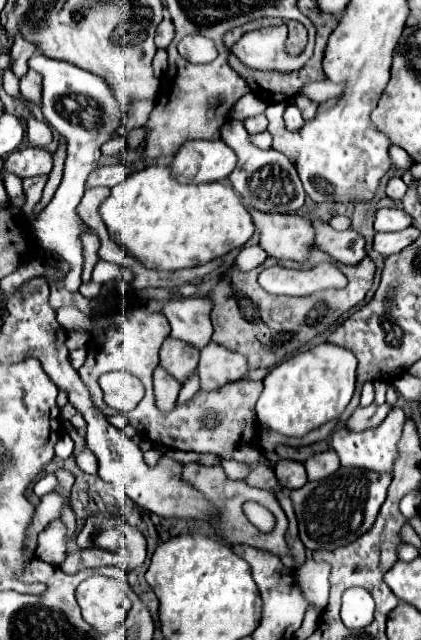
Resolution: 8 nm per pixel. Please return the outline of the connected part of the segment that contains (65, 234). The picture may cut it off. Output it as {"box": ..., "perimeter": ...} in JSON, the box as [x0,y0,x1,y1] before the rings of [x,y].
{"box":[29,54,133,292],"perimeter":[[[35,54],[29,60],[29,66],[43,74],[43,100],[41,100],[43,116],[67,140],[67,158],[61,186],[57,188],[53,200],[39,212],[39,218],[35,218],[31,228],[37,242],[45,250],[55,250],[69,262],[71,270],[65,276],[65,288],[69,292],[77,292],[81,286],[81,266],[83,266],[81,236],[85,232],[85,224],[77,214],[77,206],[79,200],[83,198],[87,176],[99,166],[97,164],[101,156],[99,148],[115,136],[117,128],[121,126],[121,120],[131,112],[133,98],[127,98],[123,106],[113,96],[111,88],[107,88],[107,82],[101,76],[95,76],[93,72],[77,68],[69,62]]]}

